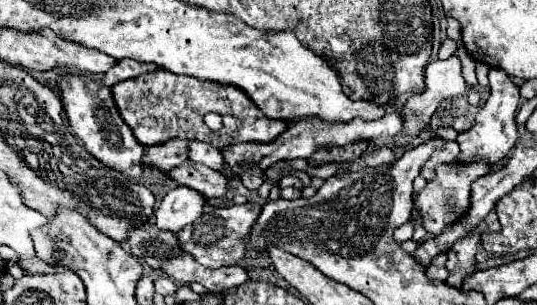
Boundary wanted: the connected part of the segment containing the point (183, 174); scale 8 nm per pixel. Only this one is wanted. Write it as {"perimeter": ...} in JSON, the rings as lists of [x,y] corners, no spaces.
{"perimeter":[[[185,161],[183,165],[171,169],[167,175],[179,185],[191,187],[205,197],[225,197],[229,191],[229,181],[221,173],[191,161]]]}

